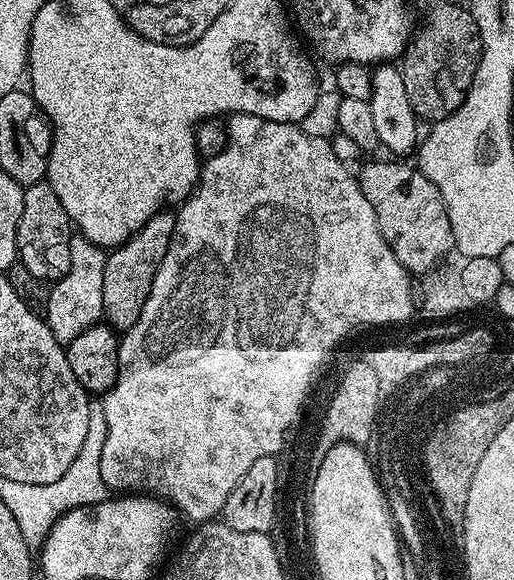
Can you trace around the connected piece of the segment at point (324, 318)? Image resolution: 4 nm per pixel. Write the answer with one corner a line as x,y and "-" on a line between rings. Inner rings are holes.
235,113
226,120
227,124
227,144
221,153
217,153
217,157
206,160
202,164
199,172
199,182
196,183
194,191
185,199
178,208
175,215
175,228
173,229
173,237
169,241
169,245
165,249
165,257
161,261
161,265
157,269
157,277
153,277
153,289
149,293
149,297
145,301
145,309
141,309
141,317
137,321
137,325
133,325
119,341
119,373
113,390
102,396
101,409
105,413
105,421
107,422
107,436
105,437
105,449
101,457
101,475
103,484
115,493
146,493
152,497
158,497
172,505
180,512
183,511
191,519
196,519
196,524
202,525
208,521
214,520
216,517
222,516
225,501
229,501
229,493
233,493
233,489
237,489
237,481
241,481
241,477
245,477
245,472
250,469
257,461
261,461
261,457
269,457
270,455
278,456
279,450
283,447
283,442
287,439
287,434
291,431
291,426
299,419
299,414
303,411
303,402
307,399
307,394
311,391
311,386
315,383
315,378
319,375
319,370
323,367
323,362
327,359
327,354
350,333
354,327
371,327
374,323
403,323
411,315
411,282
412,276
397,261
397,257
393,257
393,249
389,249
389,245
385,241
385,237
381,237
381,229
377,225
377,213
373,213
373,205
369,205
365,193
359,187
358,178
353,174
352,168
348,164
343,163
337,157
337,153
333,153
330,142
321,136
310,136
309,133
302,130
299,125
293,123
285,123
278,118
262,119
262,114
244,115

